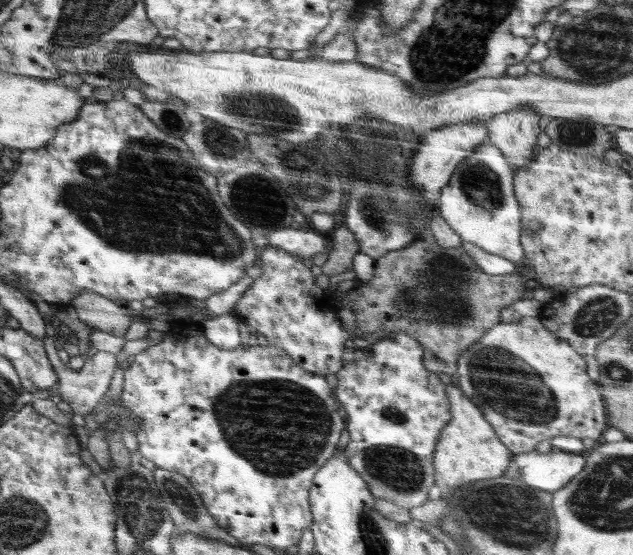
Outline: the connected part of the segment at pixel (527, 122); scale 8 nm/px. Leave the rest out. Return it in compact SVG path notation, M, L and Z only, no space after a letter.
M512 109L486 120L489 141L504 154L512 169L530 164L536 155L540 117L536 110Z

